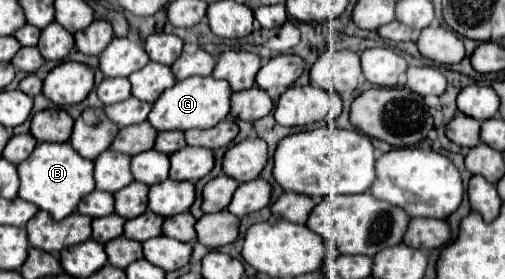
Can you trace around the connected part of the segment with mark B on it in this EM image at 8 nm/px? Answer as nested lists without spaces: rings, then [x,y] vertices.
[[[37,143],[33,153],[17,165],[17,173],[21,181],[17,195],[59,221],[71,215],[83,195],[89,195],[89,191],[95,189],[93,161],[77,155],[69,143]]]

